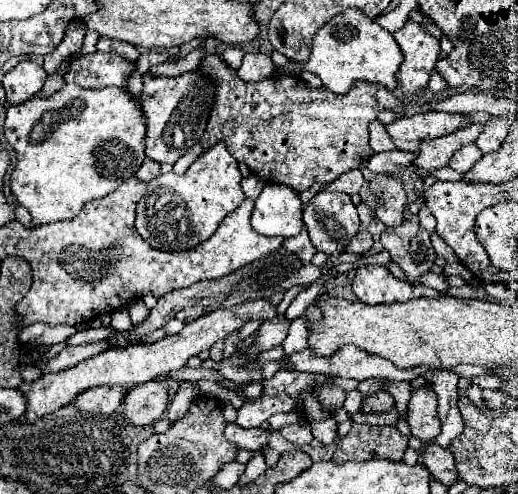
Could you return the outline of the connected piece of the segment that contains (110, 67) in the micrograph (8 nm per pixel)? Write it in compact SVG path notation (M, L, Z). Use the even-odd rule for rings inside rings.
M92 53L80 55L70 67L66 75L68 83L80 83L88 89L102 89L102 87L126 87L128 77L136 71L136 63L116 55L116 53Z

